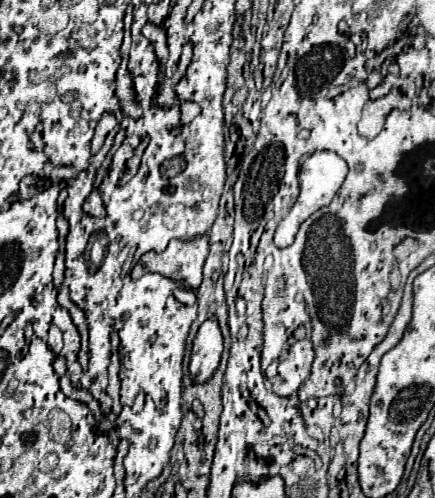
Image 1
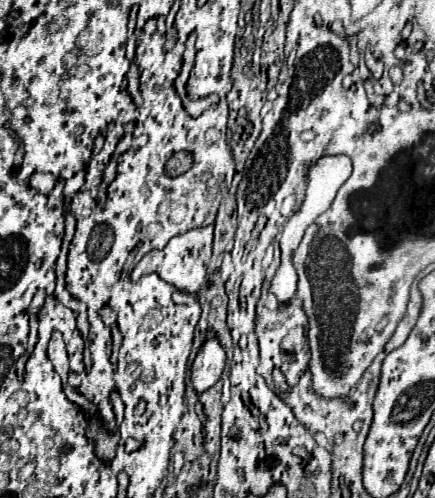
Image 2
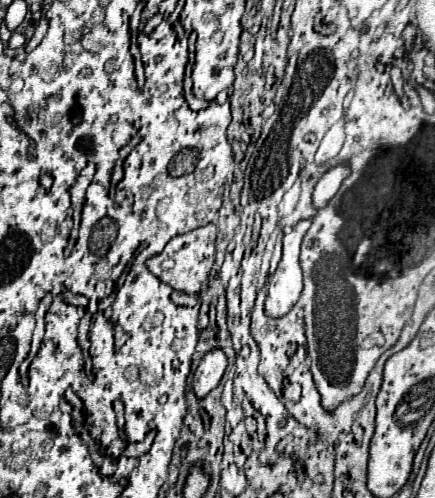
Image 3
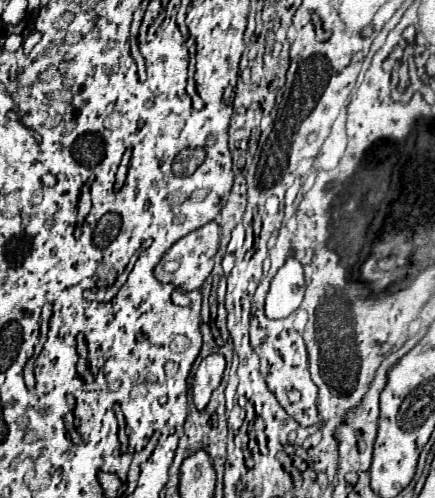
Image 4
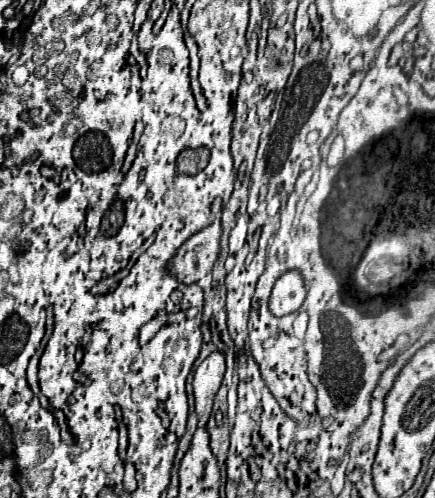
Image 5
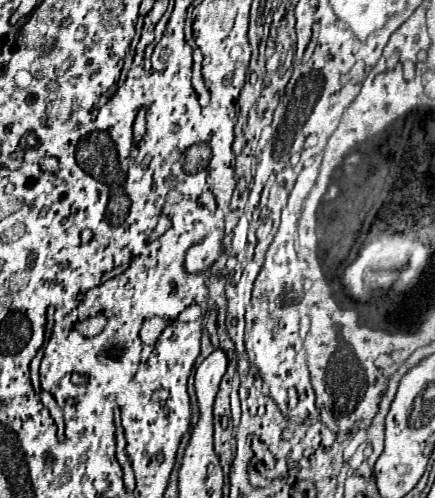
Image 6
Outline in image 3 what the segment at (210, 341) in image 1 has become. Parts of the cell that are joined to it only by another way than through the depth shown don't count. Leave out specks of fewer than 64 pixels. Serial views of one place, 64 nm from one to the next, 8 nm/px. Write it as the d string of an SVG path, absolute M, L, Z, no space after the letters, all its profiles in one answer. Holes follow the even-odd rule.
M212 350L200 360L200 364L194 372L194 378L192 378L192 388L194 388L194 394L198 400L208 396L208 392L220 384L226 364L228 362L226 362L226 356L222 350Z

